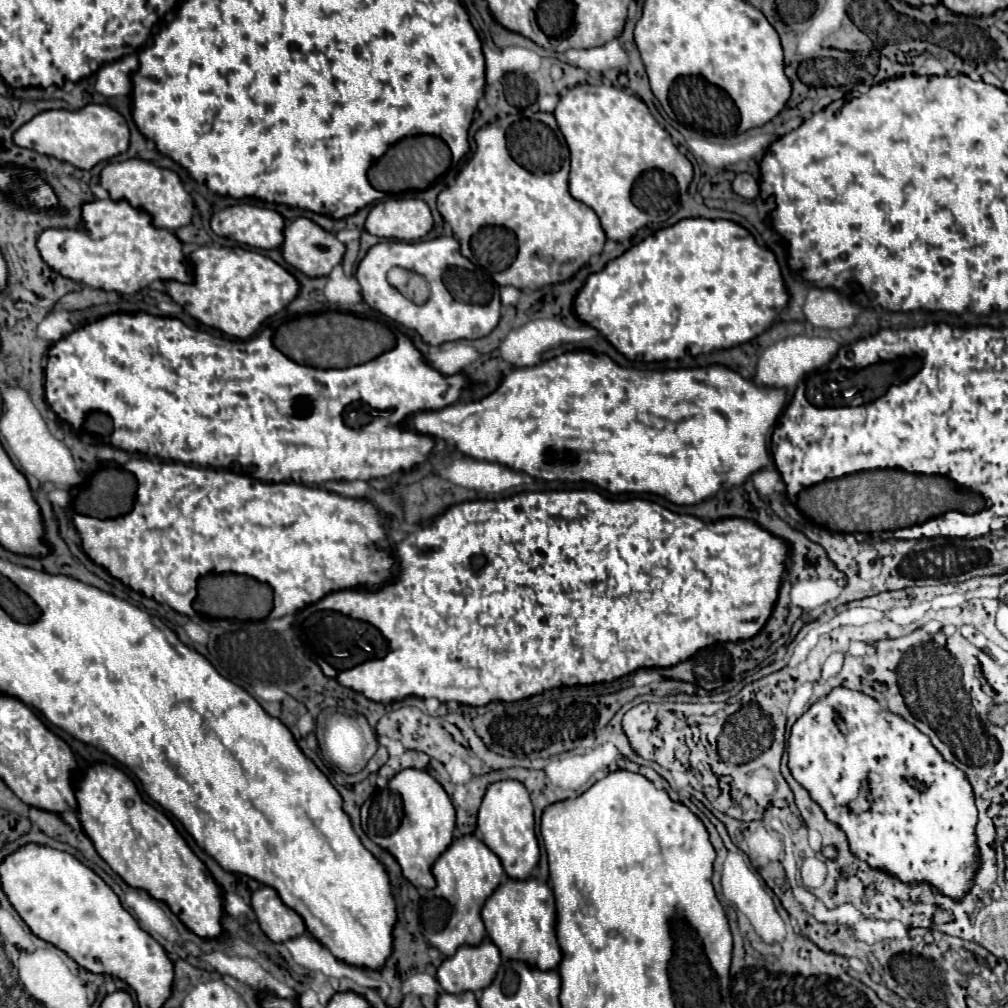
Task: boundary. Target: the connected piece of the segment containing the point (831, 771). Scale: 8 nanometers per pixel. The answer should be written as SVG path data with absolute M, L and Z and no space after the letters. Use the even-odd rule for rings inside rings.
M838 687L838 689L832 689L826 697L818 699L792 727L792 733L790 733L790 739L788 739L788 767L794 775L794 779L810 793L810 797L824 809L826 817L836 823L848 837L850 841L850 849L852 853L866 861L870 867L874 869L884 869L884 871L890 871L890 873L896 873L900 875L902 881L926 881L934 887L938 887L944 895L952 897L952 899L960 899L966 895L966 891L970 889L970 883L972 883L972 877L974 877L974 869L976 869L976 861L978 861L978 849L976 849L976 837L974 837L974 825L978 821L978 811L976 811L976 805L974 805L974 795L972 795L972 787L970 783L966 781L964 773L958 771L952 763L946 763L942 759L942 755L932 747L930 739L920 733L914 725L910 725L908 721L904 721L900 715L892 713L892 711L886 711L882 709L882 705L860 693L860 691L852 691L852 689L844 689L844 687ZM868 779L868 787L870 787L870 797L872 797L872 809L870 811L852 811L850 803L858 799L860 795L860 783Z

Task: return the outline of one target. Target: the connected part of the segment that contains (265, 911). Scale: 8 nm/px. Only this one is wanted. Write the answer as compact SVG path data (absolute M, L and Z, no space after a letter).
M262 885L252 895L252 909L262 931L276 943L284 943L306 931L304 919L290 907L282 903L276 889Z

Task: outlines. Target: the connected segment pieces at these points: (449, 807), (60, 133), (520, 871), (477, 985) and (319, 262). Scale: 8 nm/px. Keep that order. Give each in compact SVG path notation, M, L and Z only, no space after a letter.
M404 769L400 771L396 777L390 779L388 787L378 789L370 799L366 799L360 807L360 825L362 831L382 849L386 849L388 853L394 855L394 859L400 863L402 867L402 875L416 887L426 887L432 889L434 877L430 873L432 863L440 857L442 851L446 851L446 847L452 843L454 839L454 805L450 803L448 795L444 793L444 787L430 775L424 773L420 769Z
M86 105L78 111L48 109L32 117L32 121L24 123L14 133L16 145L56 157L58 161L66 161L78 169L92 169L96 163L124 153L128 149L128 139L130 131L124 117L108 105Z
M496 781L486 789L478 811L478 829L482 833L482 841L500 857L508 877L524 879L530 875L538 863L540 849L534 833L534 809L528 791L520 781Z
M486 937L478 945L462 945L458 951L444 959L436 971L436 979L440 981L446 993L462 993L462 991L480 991L492 983L496 969L500 967L500 951Z
M300 217L300 219L294 219L290 225L286 225L284 243L282 243L280 251L282 251L284 261L288 265L292 265L294 269L298 269L300 273L304 273L306 277L326 277L342 261L346 247L332 233L324 231L310 219Z

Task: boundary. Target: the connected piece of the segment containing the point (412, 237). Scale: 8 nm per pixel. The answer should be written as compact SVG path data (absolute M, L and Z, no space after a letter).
M386 199L376 203L366 219L366 231L384 239L402 239L402 241L416 241L424 237L432 229L432 213L422 199Z

